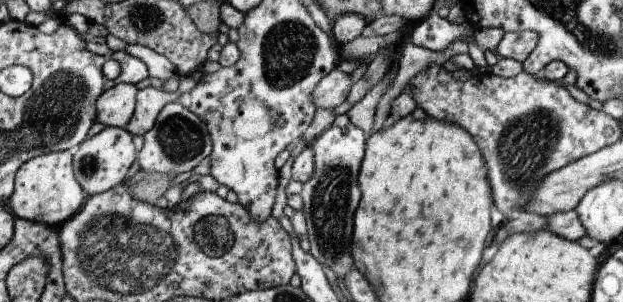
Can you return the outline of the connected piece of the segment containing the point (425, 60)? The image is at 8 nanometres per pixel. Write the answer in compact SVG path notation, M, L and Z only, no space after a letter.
M407 41L402 49L398 73L387 93L377 103L374 123L369 135L373 135L378 130L383 129L390 112L391 102L401 94L401 91L403 91L411 78L423 72L432 63L435 63L440 68L448 59L458 54L468 53L468 51L468 41L457 41L449 44L445 50L441 51L431 51L424 47L417 47Z

